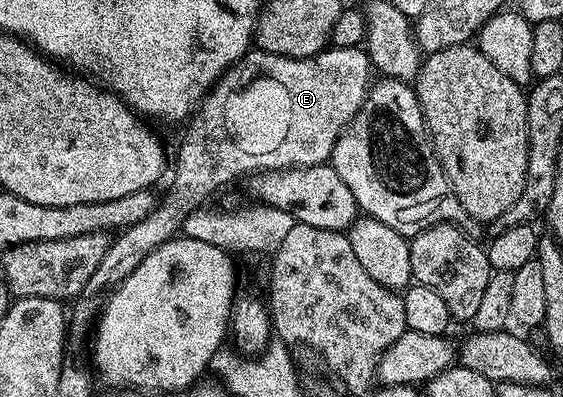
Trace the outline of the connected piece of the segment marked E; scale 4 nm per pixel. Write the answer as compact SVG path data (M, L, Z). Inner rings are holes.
M330 46L306 59L272 55L260 49L246 51L245 56L218 79L188 120L185 140L175 158L175 165L181 168L181 183L193 187L193 191L205 191L212 196L216 187L232 179L244 180L263 171L328 164L337 138L363 105L371 86L369 71L369 52L361 47Z

